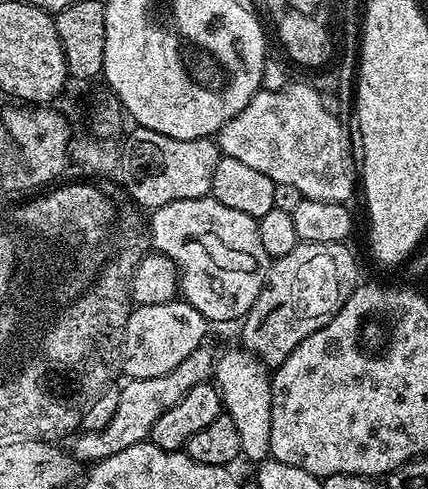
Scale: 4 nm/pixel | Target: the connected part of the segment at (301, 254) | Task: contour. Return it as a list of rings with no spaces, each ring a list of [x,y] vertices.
[[[301,241],[294,251],[275,258],[268,266],[266,283],[254,299],[247,317],[243,318],[243,348],[256,356],[269,367],[280,365],[302,339],[314,335],[350,299],[361,280],[360,269],[356,266],[356,257],[348,250],[347,244],[310,243]]]

